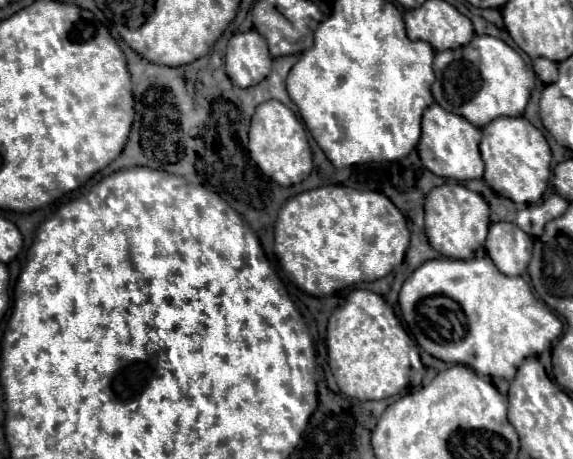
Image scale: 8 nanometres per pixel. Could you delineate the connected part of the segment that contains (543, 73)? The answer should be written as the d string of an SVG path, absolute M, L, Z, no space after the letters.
M535 59L533 69L543 83L555 83L557 81L557 63L547 61L547 59Z

